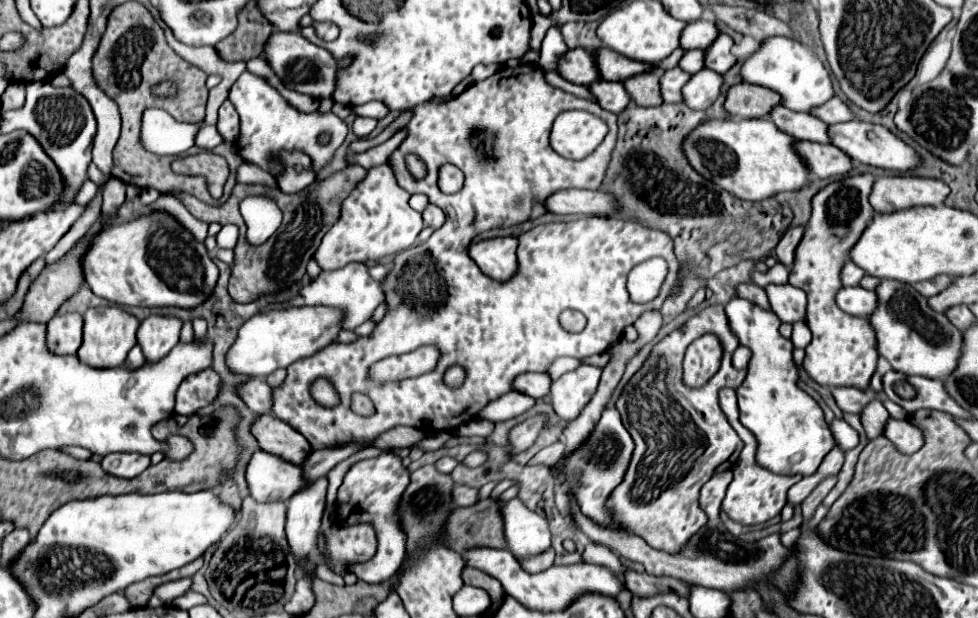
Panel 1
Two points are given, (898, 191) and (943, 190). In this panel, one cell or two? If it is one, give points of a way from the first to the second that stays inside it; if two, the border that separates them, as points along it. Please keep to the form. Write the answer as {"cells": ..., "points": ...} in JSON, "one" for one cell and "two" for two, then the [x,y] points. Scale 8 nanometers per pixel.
{"cells":"one","points":[[915,198]]}

